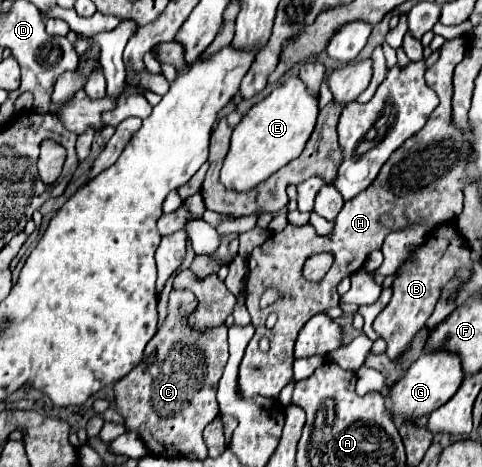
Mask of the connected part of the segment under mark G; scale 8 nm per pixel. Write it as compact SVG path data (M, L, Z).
M425 350L417 362L411 364L411 368L405 372L405 376L391 386L391 410L397 424L401 424L405 418L419 418L423 414L431 414L439 406L443 406L461 386L463 382L463 368L459 356L455 352L447 350Z

